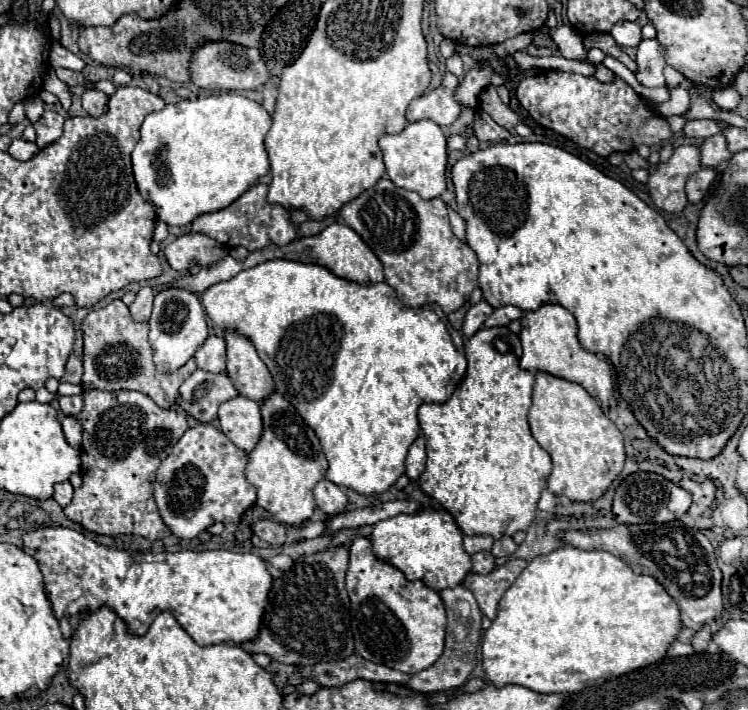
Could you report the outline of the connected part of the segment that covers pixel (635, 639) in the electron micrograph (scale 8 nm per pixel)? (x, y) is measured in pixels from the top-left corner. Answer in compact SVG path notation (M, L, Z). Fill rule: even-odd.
M559 547L547 555L539 555L535 557L531 563L527 563L527 567L521 571L521 575L517 577L517 581L505 591L505 595L499 601L499 609L497 609L497 617L493 619L491 627L485 629L483 633L483 641L481 641L481 653L483 653L483 671L489 679L489 683L493 683L495 687L505 687L509 683L515 685L523 685L535 693L577 693L583 691L591 685L603 683L607 679L625 675L629 671L647 667L651 663L657 663L665 657L667 647L677 639L677 633L681 629L681 621L679 621L679 607L677 603L671 599L671 595L649 575L637 575L633 573L633 569L629 565L625 565L621 559L617 559L615 555L607 553L607 551L581 551L577 547Z

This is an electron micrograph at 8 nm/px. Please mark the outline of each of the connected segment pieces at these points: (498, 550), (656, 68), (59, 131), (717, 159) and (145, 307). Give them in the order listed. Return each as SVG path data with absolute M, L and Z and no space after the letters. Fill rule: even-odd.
M501 537L499 541L493 543L493 549L491 549L491 555L493 557L509 557L517 551L517 543L513 541L513 537Z
M645 39L639 43L635 63L637 63L635 77L643 87L665 87L663 77L665 57L657 39Z
M45 111L35 125L35 131L37 131L37 147L47 147L49 143L55 143L61 135L63 135L63 123L65 123L65 117L57 111Z
M717 133L713 137L707 137L701 145L701 163L711 169L723 167L731 159L731 153L727 149L727 141L723 133Z
M151 287L139 289L135 301L133 301L131 307L129 307L133 321L147 321L147 319L149 319L151 307L153 307L153 297L155 297L155 293L153 293Z

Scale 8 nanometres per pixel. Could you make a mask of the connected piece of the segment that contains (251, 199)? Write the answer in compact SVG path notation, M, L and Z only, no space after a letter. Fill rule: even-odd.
M257 183L249 191L245 191L237 201L233 201L229 207L215 211L215 213L199 215L191 223L191 231L213 237L215 241L219 241L227 249L243 245L249 251L257 251L265 245L287 245L287 243L291 243L297 237L297 227L293 223L289 223L289 211L283 209L281 205L267 203L265 195L267 195L267 187Z

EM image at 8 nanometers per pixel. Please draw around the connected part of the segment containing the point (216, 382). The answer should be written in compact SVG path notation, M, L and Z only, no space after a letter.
M197 369L179 389L183 403L183 411L201 423L209 423L217 417L217 409L221 403L237 397L237 389L231 379L221 373L213 375L209 371Z

